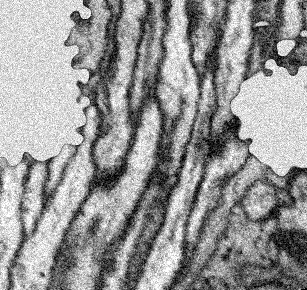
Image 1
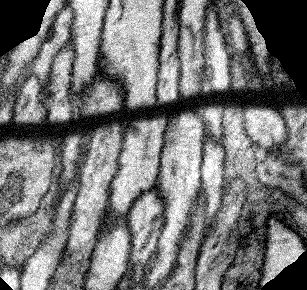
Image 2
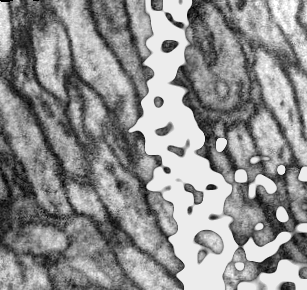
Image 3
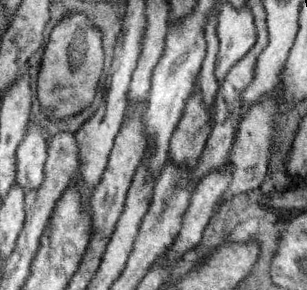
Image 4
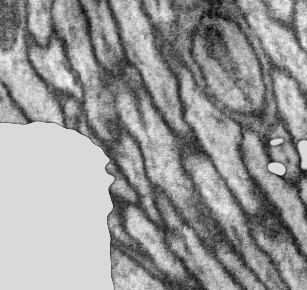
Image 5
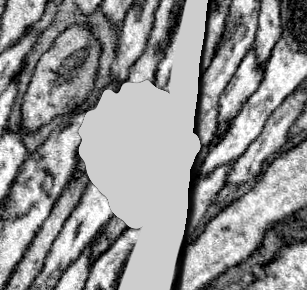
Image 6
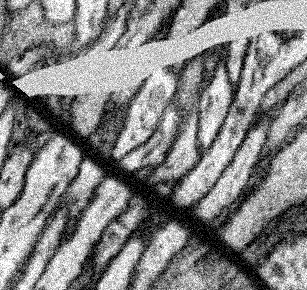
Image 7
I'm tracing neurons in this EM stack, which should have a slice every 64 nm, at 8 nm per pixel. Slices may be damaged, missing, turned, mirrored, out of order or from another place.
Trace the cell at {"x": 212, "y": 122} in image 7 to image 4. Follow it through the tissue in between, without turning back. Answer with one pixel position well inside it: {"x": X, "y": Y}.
{"x": 234, "y": 27}

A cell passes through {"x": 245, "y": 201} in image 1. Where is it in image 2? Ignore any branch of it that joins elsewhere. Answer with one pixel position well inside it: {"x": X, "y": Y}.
{"x": 261, "y": 119}

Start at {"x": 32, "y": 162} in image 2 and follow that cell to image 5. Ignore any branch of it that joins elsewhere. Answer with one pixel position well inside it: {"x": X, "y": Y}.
{"x": 232, "y": 72}

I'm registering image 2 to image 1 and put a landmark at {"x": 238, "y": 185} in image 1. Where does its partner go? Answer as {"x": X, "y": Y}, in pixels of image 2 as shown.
{"x": 229, "y": 118}

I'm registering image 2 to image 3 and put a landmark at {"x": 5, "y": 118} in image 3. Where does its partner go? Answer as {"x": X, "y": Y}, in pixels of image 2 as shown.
{"x": 219, "y": 257}

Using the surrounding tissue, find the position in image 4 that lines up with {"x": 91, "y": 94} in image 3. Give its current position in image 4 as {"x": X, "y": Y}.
{"x": 203, "y": 66}

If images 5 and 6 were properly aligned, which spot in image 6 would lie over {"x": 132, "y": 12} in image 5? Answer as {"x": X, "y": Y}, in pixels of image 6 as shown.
{"x": 168, "y": 8}

